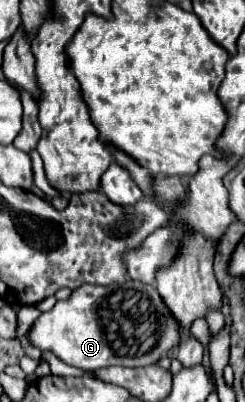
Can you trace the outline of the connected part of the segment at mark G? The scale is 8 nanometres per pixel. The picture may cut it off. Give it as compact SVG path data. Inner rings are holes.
M126 279L122 285L82 285L72 291L68 299L42 313L32 329L28 341L42 353L52 351L66 365L82 371L96 371L110 365L144 367L160 359L160 355L176 347L176 321L164 309L156 287Z

